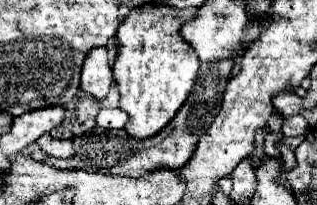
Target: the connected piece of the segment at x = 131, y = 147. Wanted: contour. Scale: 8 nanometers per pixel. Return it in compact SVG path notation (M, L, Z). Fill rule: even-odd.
M216 62L214 66L200 66L196 84L188 100L180 108L180 114L174 118L176 122L168 124L152 138L136 140L128 136L124 130L120 130L120 134L112 134L100 126L96 126L90 134L84 134L82 138L74 138L74 156L78 156L82 166L76 170L106 170L108 174L118 174L118 176L144 176L152 170L182 168L192 158L200 136L210 128L210 122L216 118L220 110L222 94L230 78L230 72L232 72L232 62ZM178 118L182 118L182 124L178 124Z

